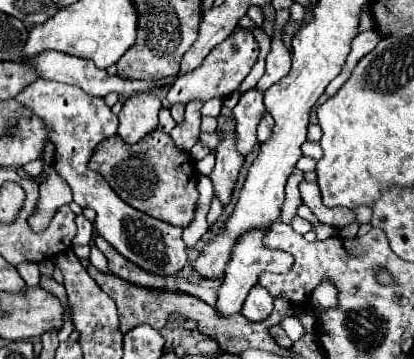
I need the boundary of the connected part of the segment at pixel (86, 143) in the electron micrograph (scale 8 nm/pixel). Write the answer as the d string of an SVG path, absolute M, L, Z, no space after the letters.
M38 79L32 85L28 85L16 99L24 107L30 107L38 117L42 117L46 125L50 125L50 137L56 147L54 167L72 187L74 201L80 207L90 207L96 211L96 233L104 237L122 257L126 257L140 269L146 269L148 273L162 277L178 275L188 259L184 251L182 229L130 207L128 203L116 197L116 193L110 189L110 185L104 181L100 173L88 169L88 161L98 143L102 143L102 139L116 135L118 129L118 117L104 103L104 99L84 93L80 87L46 79Z

